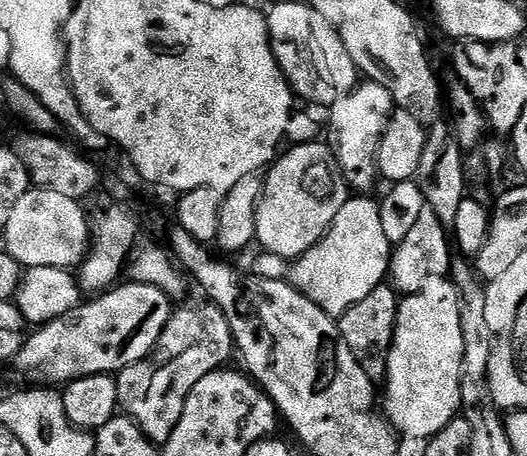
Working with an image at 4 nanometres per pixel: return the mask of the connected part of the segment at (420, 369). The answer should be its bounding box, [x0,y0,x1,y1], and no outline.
[384,278,464,436]

